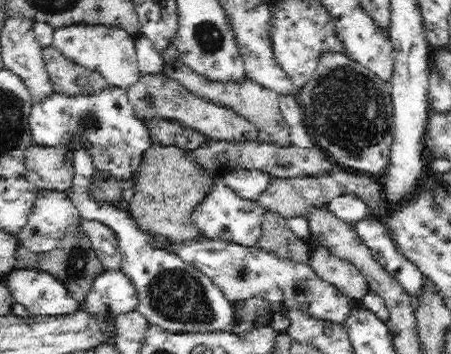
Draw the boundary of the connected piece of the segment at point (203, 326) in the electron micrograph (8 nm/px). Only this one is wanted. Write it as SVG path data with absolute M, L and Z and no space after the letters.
M73 149L72 203L79 211L80 218L99 221L116 234L119 252L122 256L120 270L133 284L138 304L136 310L142 313L152 325L172 333L209 334L229 332L240 325L243 317L235 303L224 296L224 292L209 276L187 264L177 255L151 245L151 241L132 215L126 214L109 203L97 202L89 196L89 184L97 172L90 155L85 150Z

